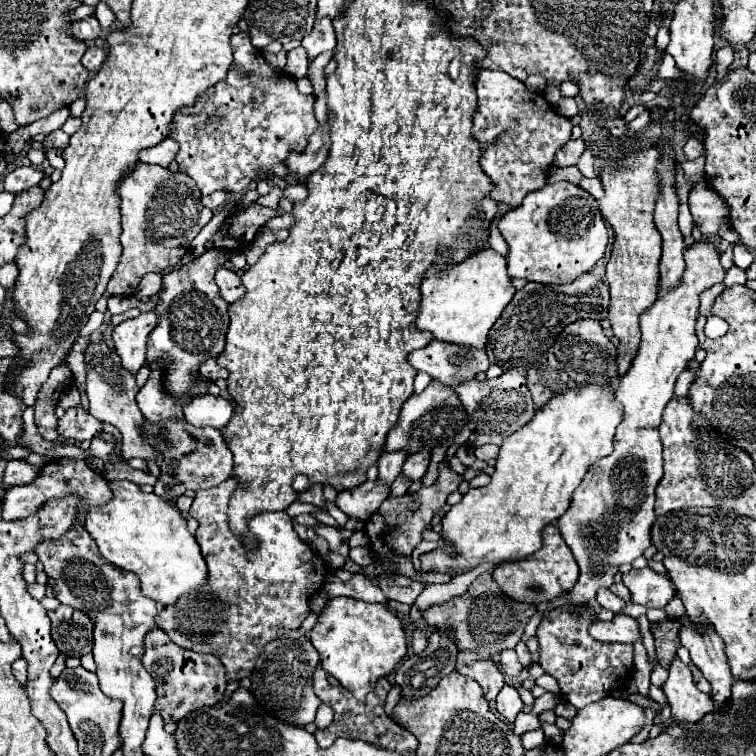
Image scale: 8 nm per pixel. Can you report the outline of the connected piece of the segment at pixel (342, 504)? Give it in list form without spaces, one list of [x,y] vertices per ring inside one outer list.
[[[372,480],[364,482],[354,490],[344,490],[342,494],[338,494],[336,506],[348,516],[354,516],[358,520],[368,520],[370,514],[374,514],[374,508],[378,508],[388,496],[390,496],[390,486]]]

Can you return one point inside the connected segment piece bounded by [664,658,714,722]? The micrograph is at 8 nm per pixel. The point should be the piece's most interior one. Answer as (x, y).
(688, 704)

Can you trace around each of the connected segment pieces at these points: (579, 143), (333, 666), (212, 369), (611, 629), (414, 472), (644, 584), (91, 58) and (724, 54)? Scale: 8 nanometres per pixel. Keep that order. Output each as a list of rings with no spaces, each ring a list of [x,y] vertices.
[[[582,138],[570,140],[570,142],[566,142],[566,146],[562,146],[558,150],[558,154],[554,156],[554,164],[560,166],[560,168],[562,166],[574,166],[580,160],[580,156],[582,156],[584,150],[586,150],[586,144],[584,144]]]
[[[332,598],[318,616],[310,640],[320,654],[320,666],[350,692],[362,692],[362,698],[406,656],[406,634],[400,618],[382,604],[354,598]]]
[[[208,358],[202,366],[200,366],[200,370],[198,370],[200,374],[202,374],[202,378],[206,378],[206,380],[218,380],[218,378],[228,378],[228,370],[226,368],[220,368],[218,364],[216,364],[216,358]]]
[[[616,614],[610,622],[594,622],[590,626],[590,636],[598,642],[634,644],[636,640],[642,640],[638,622],[632,616],[624,616],[624,614]]]
[[[424,446],[422,450],[410,454],[410,456],[406,458],[406,462],[404,462],[404,468],[402,468],[404,476],[408,476],[412,482],[414,482],[414,480],[420,480],[420,478],[426,474],[426,470],[428,470],[430,452],[432,452],[432,448]]]
[[[648,566],[642,570],[632,568],[622,576],[622,582],[630,590],[632,602],[646,608],[664,608],[676,596],[676,586],[668,574],[658,574]]]
[[[98,46],[88,48],[86,54],[84,54],[84,58],[82,58],[82,66],[84,66],[88,72],[94,74],[94,72],[100,70],[104,58],[106,58],[106,50],[102,50],[102,48],[98,48]]]
[[[724,46],[724,48],[720,48],[720,50],[716,52],[716,74],[718,74],[716,80],[718,80],[718,82],[720,82],[722,76],[728,72],[732,60],[734,60],[734,50],[732,50],[730,46]]]

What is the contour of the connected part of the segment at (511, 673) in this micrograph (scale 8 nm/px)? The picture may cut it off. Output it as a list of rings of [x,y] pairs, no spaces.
[[[502,650],[500,652],[500,668],[508,678],[514,678],[522,672],[522,664],[518,662],[514,650]]]

